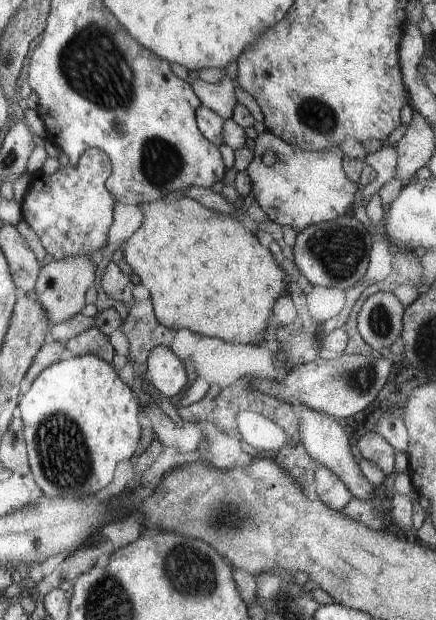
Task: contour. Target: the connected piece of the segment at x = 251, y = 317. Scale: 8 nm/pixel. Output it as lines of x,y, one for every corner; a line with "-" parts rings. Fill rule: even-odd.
180,197
173,202
167,202
167,200
153,200
150,202
143,202
139,205
141,212
143,212
143,224
141,228
129,238
124,245
123,256
127,264
133,270
133,273
137,274
141,279
141,284
151,293
151,303
153,304
154,314
158,322
161,322
164,326
175,329
188,329
192,332
198,333
207,337
218,337
225,342
241,345
259,345
263,342
263,336
267,332
267,320
269,316
273,314
273,304
277,300
277,296
281,296
283,292
286,292
287,279
286,274
276,264
273,254
270,250
256,238
255,233
251,233
250,230
237,218
231,215
225,215
215,210
209,210
207,206
199,204
197,200
192,200
188,197

